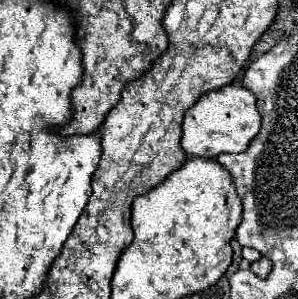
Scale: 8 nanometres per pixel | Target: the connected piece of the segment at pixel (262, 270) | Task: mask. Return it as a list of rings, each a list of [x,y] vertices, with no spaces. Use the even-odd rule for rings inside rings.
[[[260,258],[258,262],[254,262],[254,264],[250,266],[250,270],[252,270],[254,274],[258,274],[260,278],[266,278],[266,276],[270,274],[270,270],[272,270],[272,262],[270,262],[268,258]]]

